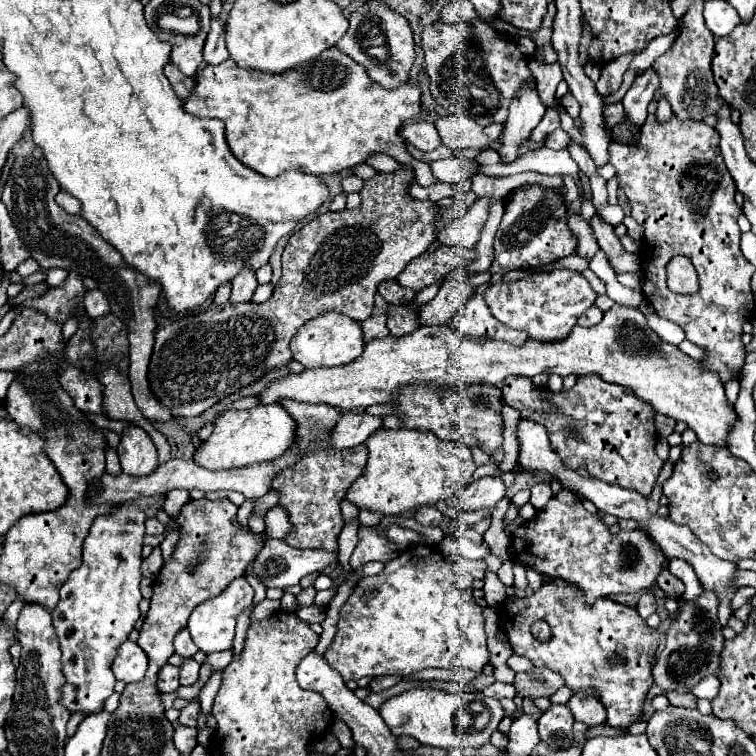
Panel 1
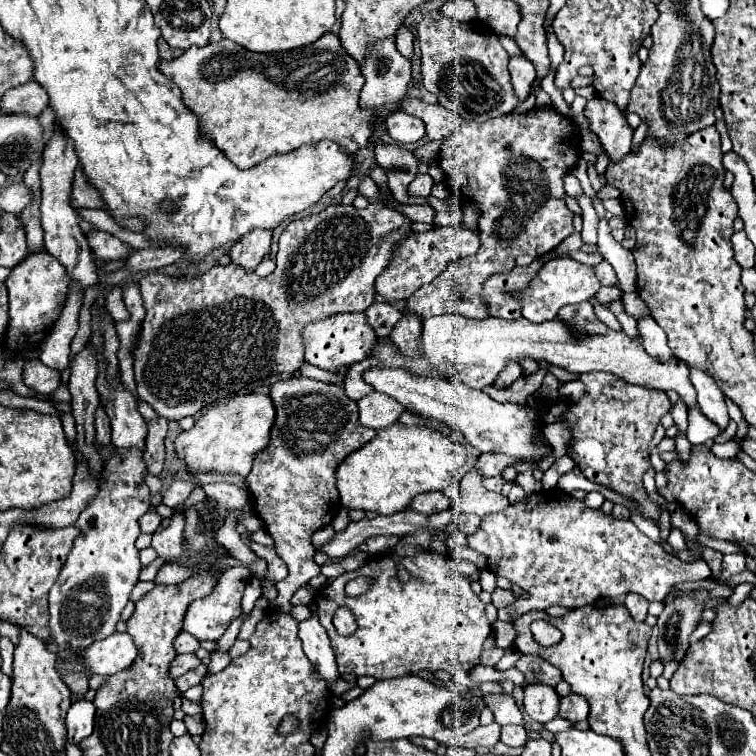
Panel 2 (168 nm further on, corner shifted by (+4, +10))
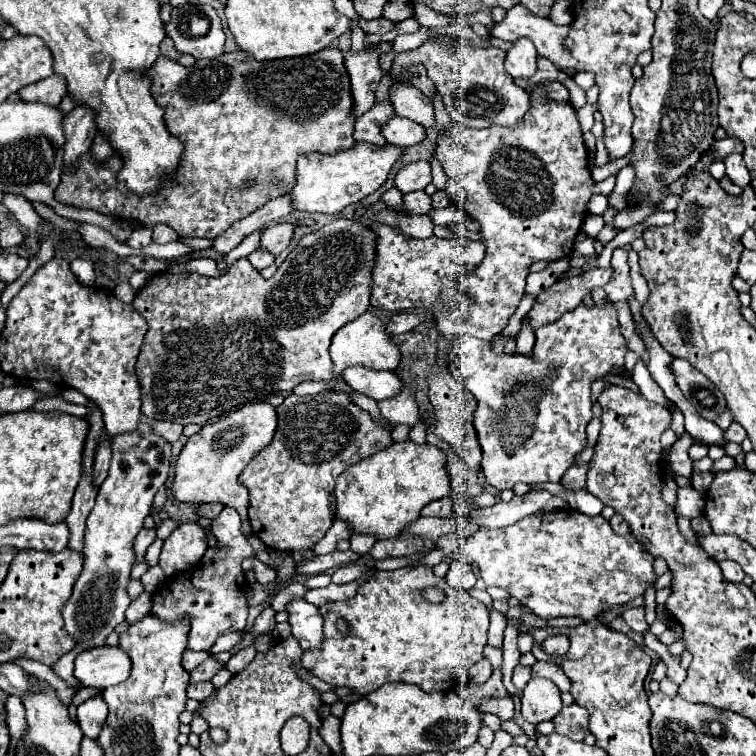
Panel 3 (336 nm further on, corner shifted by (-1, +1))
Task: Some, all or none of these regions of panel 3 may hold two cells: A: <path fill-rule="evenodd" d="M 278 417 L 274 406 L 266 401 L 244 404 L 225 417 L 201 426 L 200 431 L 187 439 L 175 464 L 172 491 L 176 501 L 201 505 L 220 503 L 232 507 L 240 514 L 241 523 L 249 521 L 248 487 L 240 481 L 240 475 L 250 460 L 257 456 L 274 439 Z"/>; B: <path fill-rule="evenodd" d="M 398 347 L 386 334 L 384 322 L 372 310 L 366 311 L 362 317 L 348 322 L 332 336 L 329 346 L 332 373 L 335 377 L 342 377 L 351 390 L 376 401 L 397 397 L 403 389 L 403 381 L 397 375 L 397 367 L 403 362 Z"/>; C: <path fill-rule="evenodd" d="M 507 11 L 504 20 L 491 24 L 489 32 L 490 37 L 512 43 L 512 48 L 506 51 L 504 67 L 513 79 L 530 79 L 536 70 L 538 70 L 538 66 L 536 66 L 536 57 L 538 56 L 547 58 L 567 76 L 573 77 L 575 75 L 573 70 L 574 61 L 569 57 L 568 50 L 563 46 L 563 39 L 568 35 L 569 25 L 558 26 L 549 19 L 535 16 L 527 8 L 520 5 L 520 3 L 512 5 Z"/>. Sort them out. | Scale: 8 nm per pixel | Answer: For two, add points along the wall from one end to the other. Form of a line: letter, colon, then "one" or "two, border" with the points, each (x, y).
A: one
B: two, border (396, 371), (372, 369), (356, 364), (348, 367), (341, 376)
C: two, border (512, 43), (519, 37), (527, 37), (533, 43), (539, 55)

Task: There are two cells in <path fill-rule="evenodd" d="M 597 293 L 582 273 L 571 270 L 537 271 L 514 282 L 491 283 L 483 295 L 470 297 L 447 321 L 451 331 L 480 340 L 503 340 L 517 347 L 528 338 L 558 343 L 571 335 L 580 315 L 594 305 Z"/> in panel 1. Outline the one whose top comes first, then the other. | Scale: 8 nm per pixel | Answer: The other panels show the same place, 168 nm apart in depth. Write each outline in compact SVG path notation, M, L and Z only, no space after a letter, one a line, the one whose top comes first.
M571 270L537 271L514 282L491 283L483 300L496 321L524 331L542 343L558 343L571 335L580 315L594 305L597 293L582 273Z
M478 294L470 297L463 307L455 312L447 321L446 327L451 328L451 331L471 336L471 338L503 340L509 344L516 344L517 347L524 345L528 339L524 331L513 329L496 321L485 304L483 296Z

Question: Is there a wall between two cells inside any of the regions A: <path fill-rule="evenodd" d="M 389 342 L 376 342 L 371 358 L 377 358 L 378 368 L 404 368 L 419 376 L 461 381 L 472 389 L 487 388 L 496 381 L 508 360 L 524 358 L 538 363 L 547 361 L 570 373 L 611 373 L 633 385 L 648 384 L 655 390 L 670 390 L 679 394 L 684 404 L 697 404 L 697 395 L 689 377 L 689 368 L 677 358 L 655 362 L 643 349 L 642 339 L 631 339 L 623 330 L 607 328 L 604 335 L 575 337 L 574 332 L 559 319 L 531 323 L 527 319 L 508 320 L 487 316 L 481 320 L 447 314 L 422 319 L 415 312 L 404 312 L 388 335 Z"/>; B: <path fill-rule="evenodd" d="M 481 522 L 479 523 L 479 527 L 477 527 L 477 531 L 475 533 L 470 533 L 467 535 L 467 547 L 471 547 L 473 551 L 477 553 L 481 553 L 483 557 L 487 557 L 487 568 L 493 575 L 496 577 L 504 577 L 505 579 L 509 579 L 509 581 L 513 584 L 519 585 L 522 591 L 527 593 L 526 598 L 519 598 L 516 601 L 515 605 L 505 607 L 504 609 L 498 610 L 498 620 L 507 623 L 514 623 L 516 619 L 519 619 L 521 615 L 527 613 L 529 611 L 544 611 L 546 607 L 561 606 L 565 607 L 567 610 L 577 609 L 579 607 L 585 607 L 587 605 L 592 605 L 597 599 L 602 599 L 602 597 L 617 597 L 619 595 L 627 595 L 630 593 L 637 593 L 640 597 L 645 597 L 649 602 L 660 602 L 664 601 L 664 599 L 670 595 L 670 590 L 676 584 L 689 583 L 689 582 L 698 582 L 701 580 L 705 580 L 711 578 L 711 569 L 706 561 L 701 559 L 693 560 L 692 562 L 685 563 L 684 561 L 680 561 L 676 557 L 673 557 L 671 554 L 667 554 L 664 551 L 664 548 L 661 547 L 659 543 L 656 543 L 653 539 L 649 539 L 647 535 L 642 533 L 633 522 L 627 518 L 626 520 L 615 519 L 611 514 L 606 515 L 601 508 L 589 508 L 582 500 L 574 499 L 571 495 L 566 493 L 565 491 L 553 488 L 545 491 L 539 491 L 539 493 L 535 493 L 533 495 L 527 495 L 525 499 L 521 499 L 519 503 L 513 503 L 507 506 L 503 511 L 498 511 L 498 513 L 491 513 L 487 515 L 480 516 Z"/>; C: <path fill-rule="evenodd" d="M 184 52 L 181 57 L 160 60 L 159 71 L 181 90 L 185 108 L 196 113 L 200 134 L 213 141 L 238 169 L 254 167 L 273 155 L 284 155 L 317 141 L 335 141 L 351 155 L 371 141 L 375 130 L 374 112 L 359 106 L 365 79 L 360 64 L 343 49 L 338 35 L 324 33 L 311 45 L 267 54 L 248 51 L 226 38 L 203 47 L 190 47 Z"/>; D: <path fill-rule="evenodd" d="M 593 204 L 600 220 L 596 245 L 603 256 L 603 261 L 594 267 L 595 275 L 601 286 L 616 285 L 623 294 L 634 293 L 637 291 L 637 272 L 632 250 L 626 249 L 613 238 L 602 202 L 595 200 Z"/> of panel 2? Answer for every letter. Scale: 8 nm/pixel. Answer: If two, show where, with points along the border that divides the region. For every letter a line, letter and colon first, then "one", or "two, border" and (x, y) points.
A: two, border (422, 319), (421, 337), (419, 340), (420, 355), (418, 357), (406, 356), (389, 341)
B: one
C: one
D: two, border (603, 260), (614, 271), (617, 279), (615, 284)

